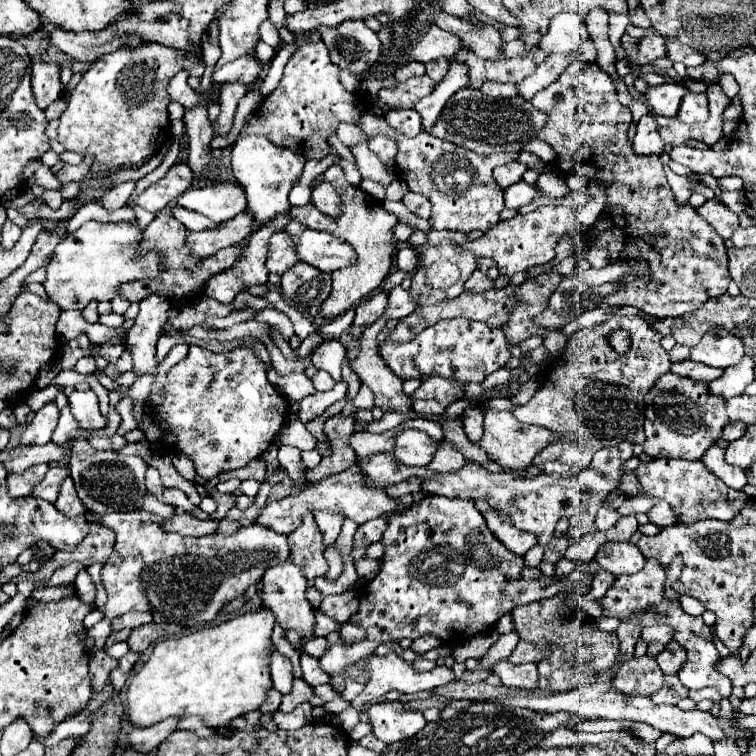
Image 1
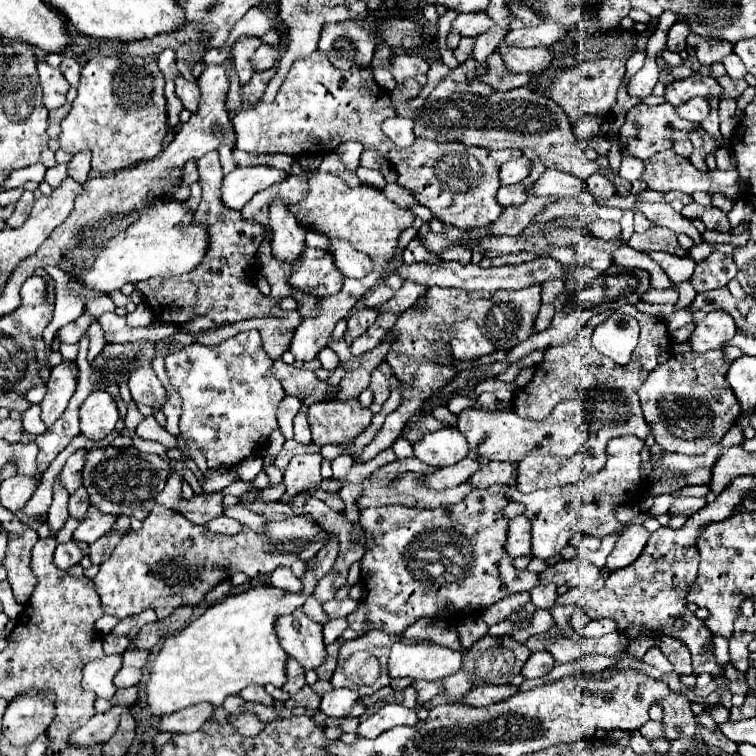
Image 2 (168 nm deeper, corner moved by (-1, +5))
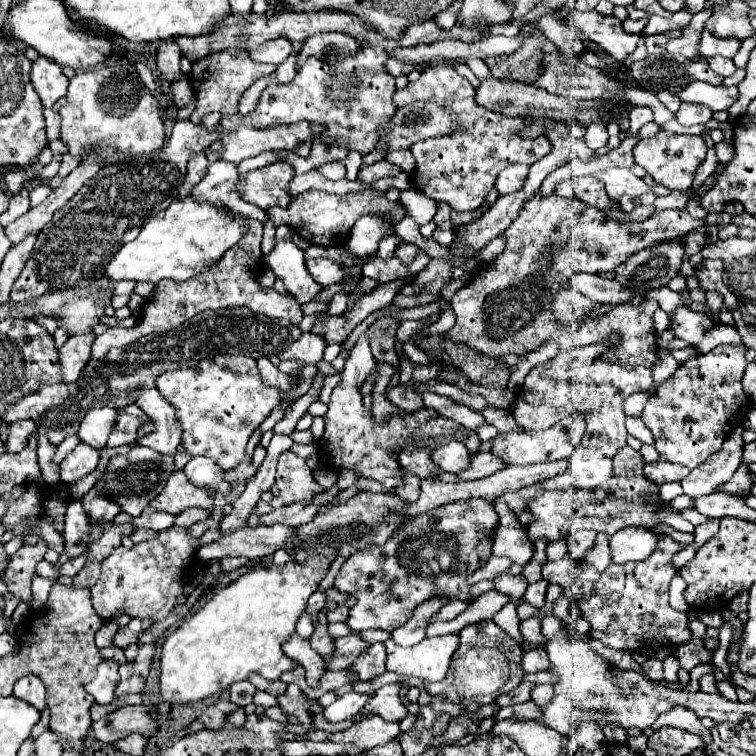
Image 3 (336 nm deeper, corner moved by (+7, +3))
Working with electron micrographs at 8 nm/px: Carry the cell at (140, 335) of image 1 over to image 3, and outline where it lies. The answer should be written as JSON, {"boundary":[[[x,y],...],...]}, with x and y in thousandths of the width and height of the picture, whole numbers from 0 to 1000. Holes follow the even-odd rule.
{"boundary":[[[189,513],[179,534],[197,550],[202,561],[202,571],[189,577],[184,587],[216,601],[231,601],[234,587],[239,585],[239,561],[231,553],[231,540],[210,521],[208,513]]]}

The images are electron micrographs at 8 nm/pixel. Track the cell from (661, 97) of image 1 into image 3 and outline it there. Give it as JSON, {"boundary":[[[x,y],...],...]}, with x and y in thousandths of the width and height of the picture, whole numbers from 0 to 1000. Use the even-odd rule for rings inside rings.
{"boundary":[[[917,108],[898,124],[898,130],[906,135],[938,140],[943,148],[951,148],[964,146],[967,138],[978,130],[978,122],[975,114],[962,116],[962,114],[940,114],[933,108]]]}

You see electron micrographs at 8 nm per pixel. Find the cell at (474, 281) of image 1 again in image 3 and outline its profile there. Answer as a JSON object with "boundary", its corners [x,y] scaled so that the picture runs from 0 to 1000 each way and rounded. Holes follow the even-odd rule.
{"boundary":[[[586,296],[586,299],[578,299],[575,307],[573,307],[573,315],[575,320],[586,323],[586,325],[597,325],[599,315],[602,315],[602,304],[594,299],[594,296]]]}

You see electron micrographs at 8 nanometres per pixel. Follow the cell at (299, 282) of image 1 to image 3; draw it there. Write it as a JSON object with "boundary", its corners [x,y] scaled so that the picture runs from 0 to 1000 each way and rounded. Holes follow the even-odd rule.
{"boundary":[[[414,341],[406,344],[406,357],[411,360],[414,370],[422,373],[425,378],[438,378],[438,376],[448,376],[456,368],[456,357],[448,347],[438,344],[438,341]]]}

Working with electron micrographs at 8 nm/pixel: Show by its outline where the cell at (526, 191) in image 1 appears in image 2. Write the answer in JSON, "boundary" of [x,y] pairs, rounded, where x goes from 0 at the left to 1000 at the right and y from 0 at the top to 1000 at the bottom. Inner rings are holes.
{"boundary":[[[721,225],[697,251],[700,259],[763,259],[774,251],[774,241],[737,225]]]}

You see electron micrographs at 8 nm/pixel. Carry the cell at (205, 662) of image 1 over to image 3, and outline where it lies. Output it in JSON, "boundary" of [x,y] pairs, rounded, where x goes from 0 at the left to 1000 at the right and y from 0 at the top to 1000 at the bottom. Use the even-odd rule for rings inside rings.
{"boundary":[[[409,738],[409,743],[382,741],[377,749],[353,749],[335,751],[308,767],[303,775],[290,780],[266,807],[242,820],[242,825],[224,839],[213,860],[213,902],[210,918],[221,929],[261,929],[274,921],[282,921],[308,902],[324,899],[332,889],[343,889],[353,899],[366,899],[374,889],[396,881],[390,873],[380,870],[372,860],[377,847],[390,836],[393,820],[401,815],[409,788],[419,780],[422,770],[430,765],[438,749],[438,738]]]}

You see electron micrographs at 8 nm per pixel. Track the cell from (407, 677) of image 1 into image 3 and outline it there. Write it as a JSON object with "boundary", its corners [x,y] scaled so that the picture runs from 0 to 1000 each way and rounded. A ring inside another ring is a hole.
{"boundary":[[[589,839],[578,844],[560,844],[544,857],[533,857],[520,847],[512,847],[509,854],[515,889],[581,902],[594,886],[597,868],[607,854],[607,841]]]}

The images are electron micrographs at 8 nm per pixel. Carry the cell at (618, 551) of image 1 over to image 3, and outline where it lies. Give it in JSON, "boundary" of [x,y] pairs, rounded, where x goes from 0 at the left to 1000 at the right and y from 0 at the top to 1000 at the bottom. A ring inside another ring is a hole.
{"boundary":[[[827,696],[808,709],[811,743],[845,743],[853,741],[872,717],[872,706],[853,696]]]}

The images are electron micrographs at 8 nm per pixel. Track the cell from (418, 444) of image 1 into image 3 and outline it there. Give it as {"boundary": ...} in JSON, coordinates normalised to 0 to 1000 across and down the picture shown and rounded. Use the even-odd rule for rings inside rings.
{"boundary":[[[597,582],[594,587],[589,587],[589,590],[583,590],[581,595],[575,595],[575,598],[570,601],[570,608],[573,608],[583,622],[607,627],[610,622],[615,622],[615,616],[620,616],[623,601],[620,601],[620,595],[615,593],[612,585]]]}

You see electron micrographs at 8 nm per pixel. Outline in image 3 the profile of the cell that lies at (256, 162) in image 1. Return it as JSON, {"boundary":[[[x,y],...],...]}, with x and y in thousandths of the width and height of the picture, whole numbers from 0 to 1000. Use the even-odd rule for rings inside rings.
{"boundary":[[[385,317],[366,320],[358,336],[351,339],[351,349],[366,362],[366,368],[377,373],[380,386],[398,405],[411,399],[419,386],[427,384],[427,378],[419,378],[419,373],[414,373],[403,347],[398,344],[398,331]]]}

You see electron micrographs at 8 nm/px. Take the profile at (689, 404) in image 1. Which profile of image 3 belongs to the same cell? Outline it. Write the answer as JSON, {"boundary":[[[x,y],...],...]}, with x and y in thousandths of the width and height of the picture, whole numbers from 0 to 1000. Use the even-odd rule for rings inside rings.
{"boundary":[[[948,458],[938,468],[909,476],[914,481],[896,487],[896,492],[872,511],[848,548],[853,563],[866,577],[872,603],[909,619],[922,619],[943,598],[954,595],[959,579],[985,556],[993,540],[993,526],[980,511],[988,484],[985,468],[985,458]]]}

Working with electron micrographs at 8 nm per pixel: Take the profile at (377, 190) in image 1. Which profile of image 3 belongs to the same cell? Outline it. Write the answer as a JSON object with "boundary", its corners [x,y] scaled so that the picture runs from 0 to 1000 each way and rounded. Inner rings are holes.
{"boundary":[[[549,249],[533,251],[528,267],[538,275],[541,286],[552,294],[552,299],[562,299],[565,294],[570,294],[578,278],[578,267],[565,262],[557,251],[549,251]]]}

